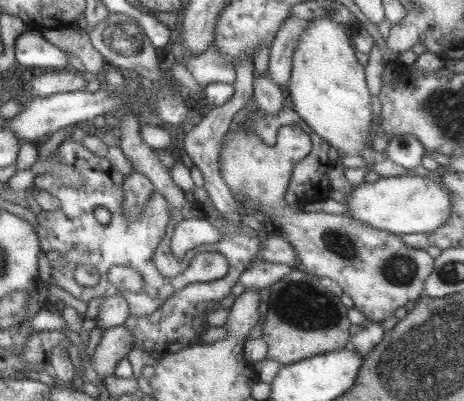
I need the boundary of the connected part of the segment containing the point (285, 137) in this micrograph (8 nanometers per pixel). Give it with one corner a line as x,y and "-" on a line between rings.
297,125
281,126
274,145
267,146
249,130
238,127
237,131
227,132
220,150
220,172
235,198
243,201
249,198
258,201
261,219
275,229
276,233
291,244
299,259
299,268
319,278
329,278
339,285
342,292
354,303
354,308
371,321
383,321
393,315
397,307
403,307
407,301
416,301
423,295
425,279
431,273
434,259
424,249
412,248
395,235
366,223
354,220
347,214
322,212
321,209
295,210
284,205
283,194
287,187
293,166
310,153
311,143
305,135
303,141
297,139

